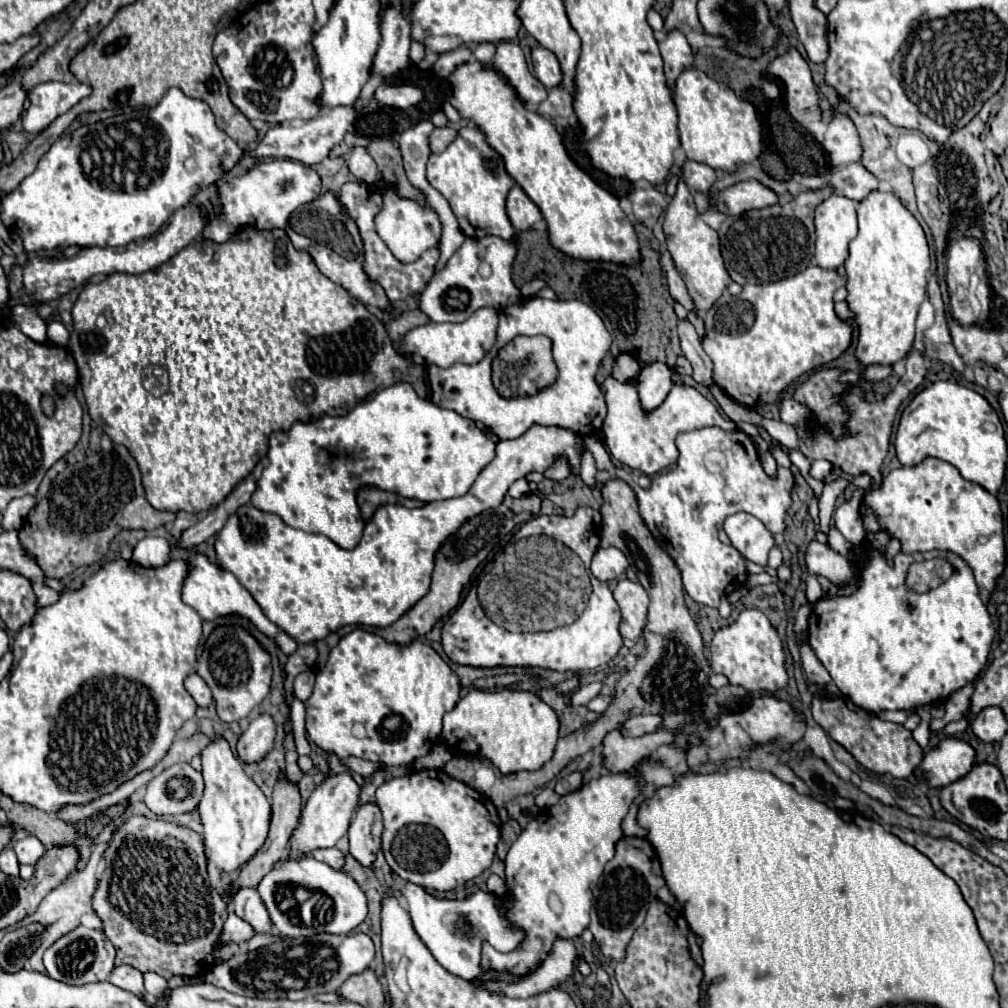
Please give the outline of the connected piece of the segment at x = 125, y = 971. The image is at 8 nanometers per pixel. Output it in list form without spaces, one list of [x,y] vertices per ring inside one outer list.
[[[119,965],[111,971],[109,981],[125,991],[131,991],[133,995],[139,995],[139,999],[147,999],[145,987],[143,987],[143,973],[131,965]]]

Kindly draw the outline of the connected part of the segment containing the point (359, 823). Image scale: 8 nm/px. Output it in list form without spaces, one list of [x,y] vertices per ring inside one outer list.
[[[363,803],[351,819],[349,827],[349,853],[365,867],[375,861],[381,847],[383,817],[377,803]]]

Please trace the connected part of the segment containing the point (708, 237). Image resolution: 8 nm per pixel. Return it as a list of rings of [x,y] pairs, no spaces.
[[[683,177],[679,179],[677,193],[675,193],[671,205],[667,207],[665,237],[667,237],[667,249],[675,261],[679,275],[685,281],[685,287],[695,303],[697,311],[705,313],[727,289],[727,285],[731,283],[731,277],[727,275],[727,269],[725,269],[723,257],[721,257],[721,245],[719,245],[717,231],[711,229],[697,213],[697,207],[693,203],[693,195],[689,193]]]

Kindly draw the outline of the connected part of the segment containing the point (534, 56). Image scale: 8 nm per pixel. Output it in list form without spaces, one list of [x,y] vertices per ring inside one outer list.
[[[535,47],[531,51],[531,63],[533,63],[533,71],[537,75],[537,79],[547,87],[557,87],[561,83],[561,69],[559,69],[559,61],[557,57],[545,49],[545,47]]]

